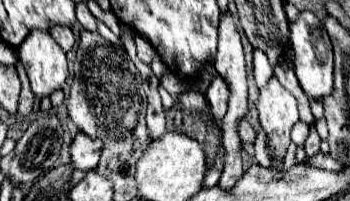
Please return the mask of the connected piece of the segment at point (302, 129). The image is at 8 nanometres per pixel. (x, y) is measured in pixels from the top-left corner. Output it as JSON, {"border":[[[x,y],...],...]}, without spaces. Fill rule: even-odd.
{"border":[[[297,122],[295,126],[293,126],[293,132],[291,132],[291,140],[297,144],[297,146],[301,146],[301,144],[305,144],[305,140],[307,140],[307,134],[309,134],[309,126],[305,124],[305,122]]]}

